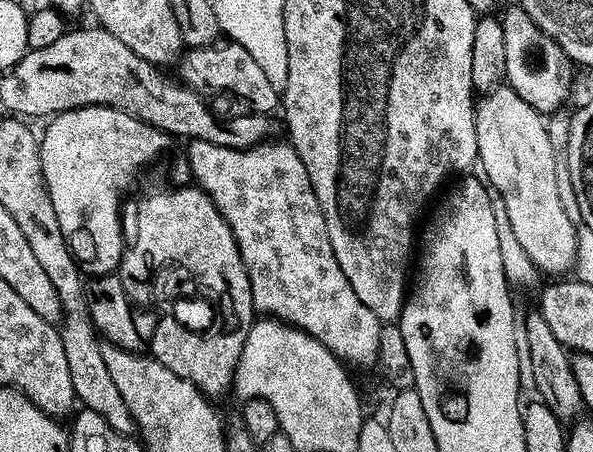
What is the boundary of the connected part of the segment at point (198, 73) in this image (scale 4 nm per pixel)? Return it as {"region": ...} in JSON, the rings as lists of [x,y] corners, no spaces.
{"region":[[[219,40],[210,46],[188,49],[182,55],[178,66],[180,74],[178,77],[183,85],[195,90],[204,100],[209,100],[211,109],[216,112],[236,118],[246,114],[271,116],[274,115],[274,110],[276,113],[280,109],[280,91],[275,90],[273,84],[269,84],[269,76],[261,72],[257,60],[253,60],[253,56],[249,56],[249,52],[241,48],[241,44],[230,40]]]}

